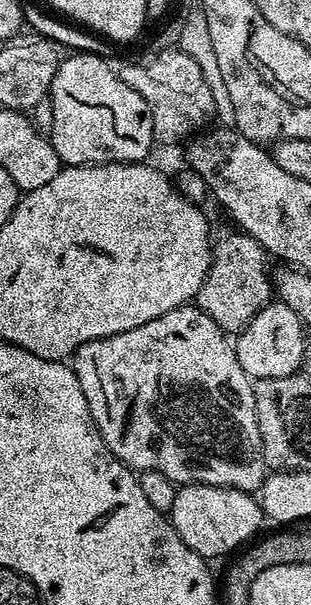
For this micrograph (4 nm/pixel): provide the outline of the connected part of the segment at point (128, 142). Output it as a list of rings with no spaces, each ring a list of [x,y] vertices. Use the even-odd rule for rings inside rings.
[[[69,54],[59,66],[50,84],[47,99],[53,107],[53,130],[51,139],[55,154],[59,154],[62,165],[74,164],[135,164],[145,156],[155,141],[152,136],[151,110],[147,102],[123,80],[101,56],[74,56]]]

